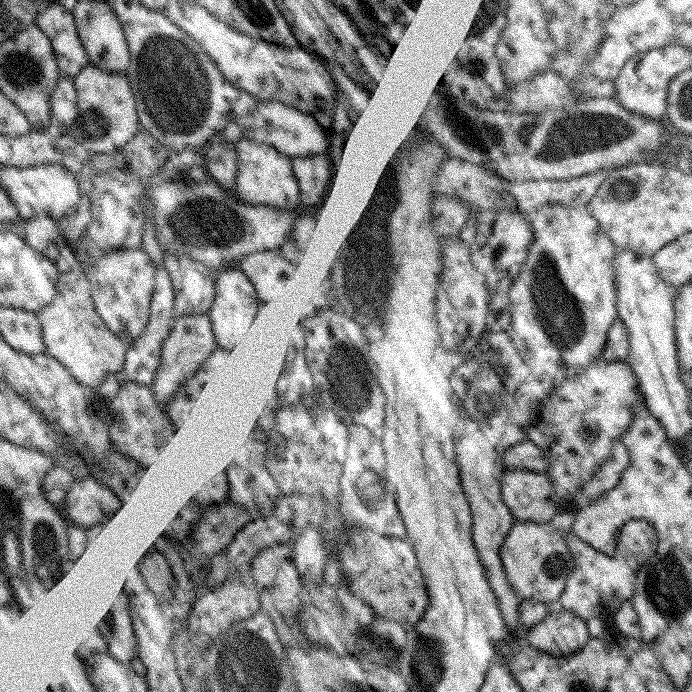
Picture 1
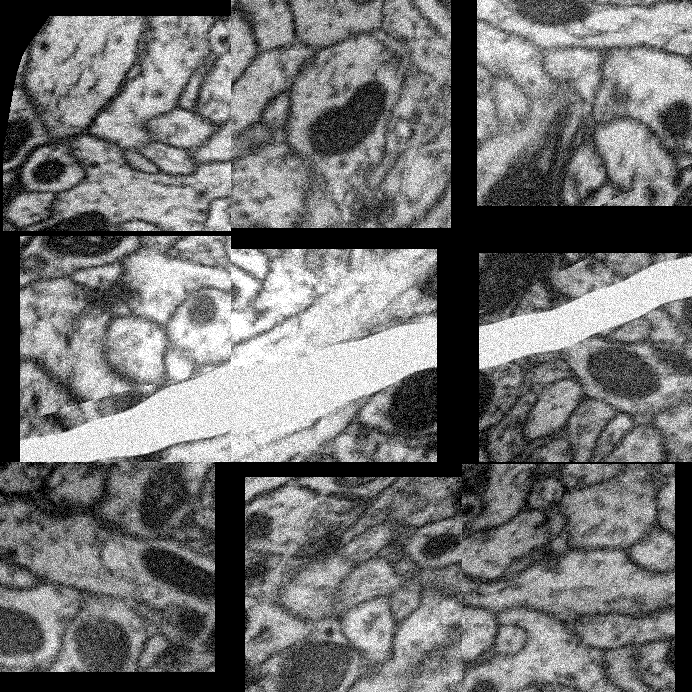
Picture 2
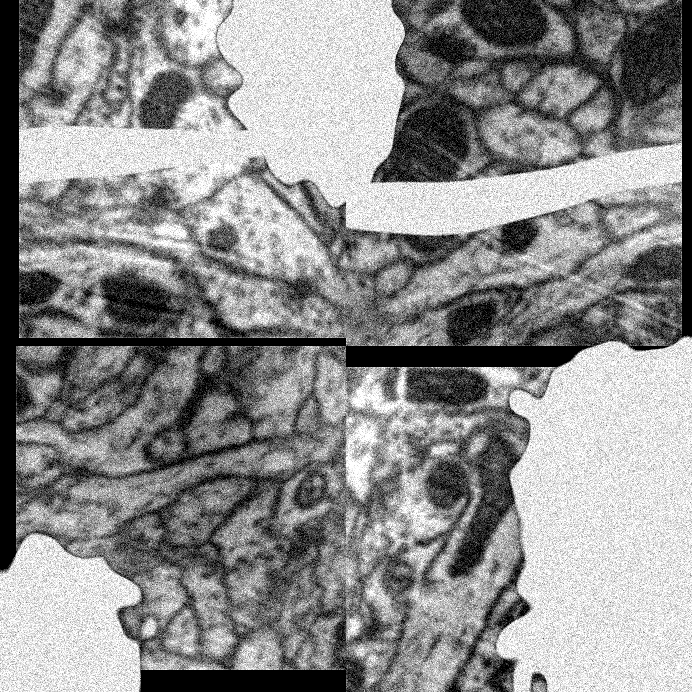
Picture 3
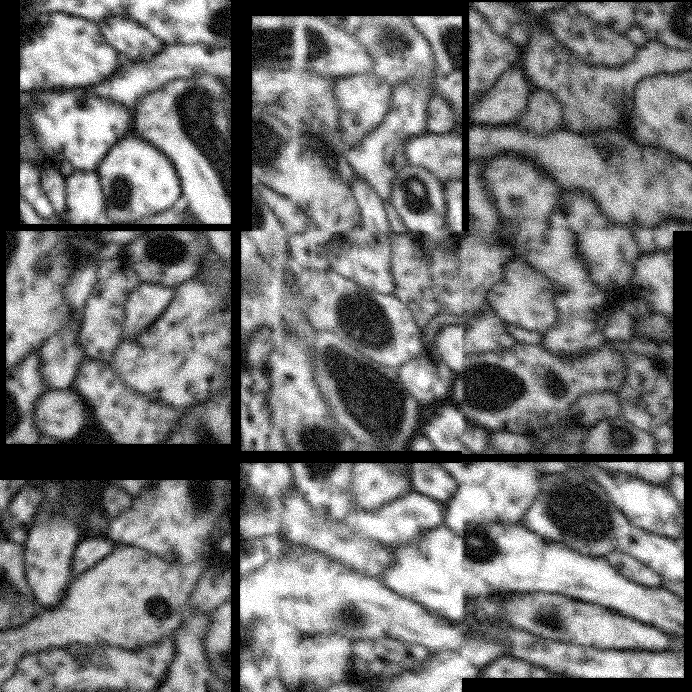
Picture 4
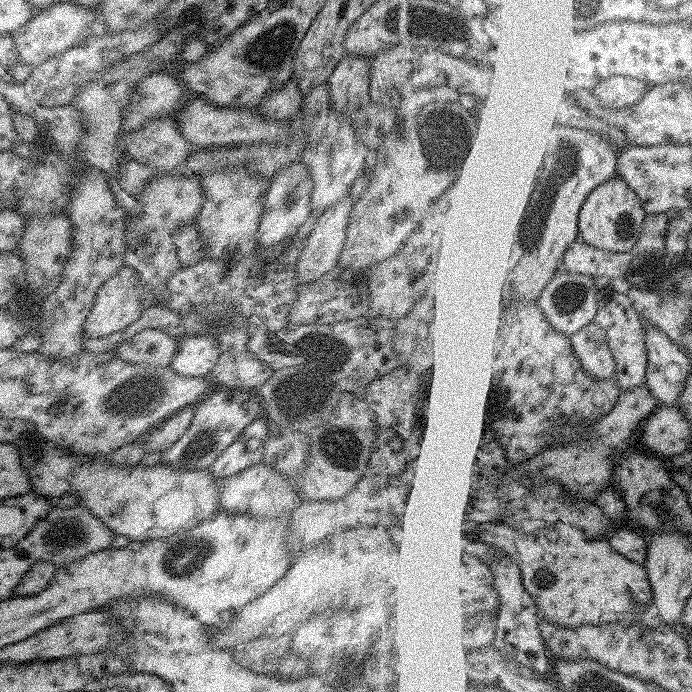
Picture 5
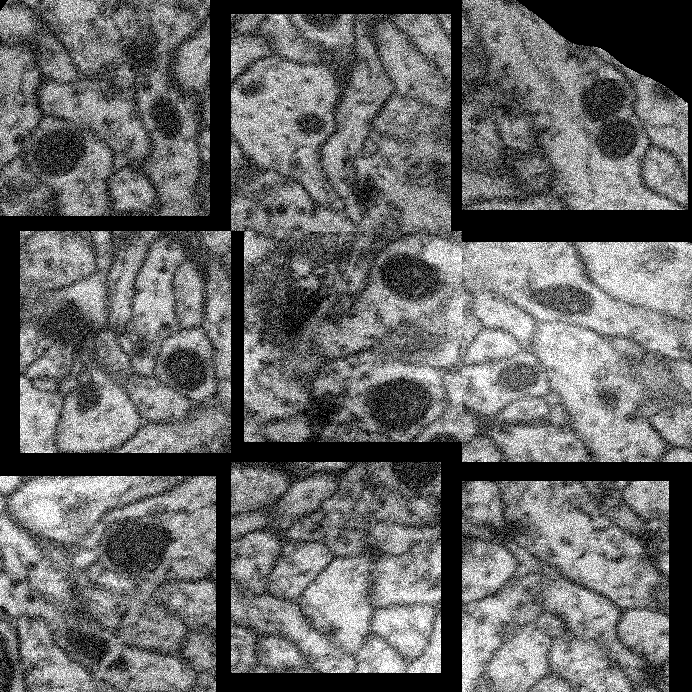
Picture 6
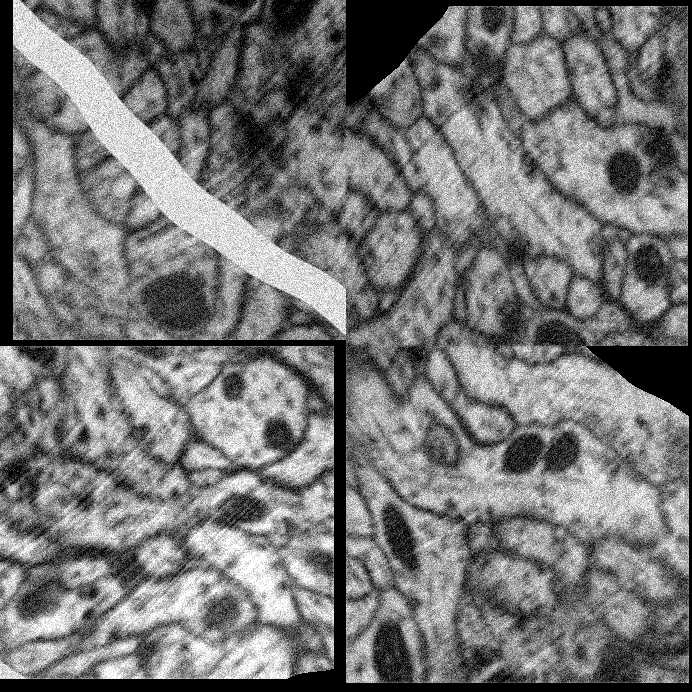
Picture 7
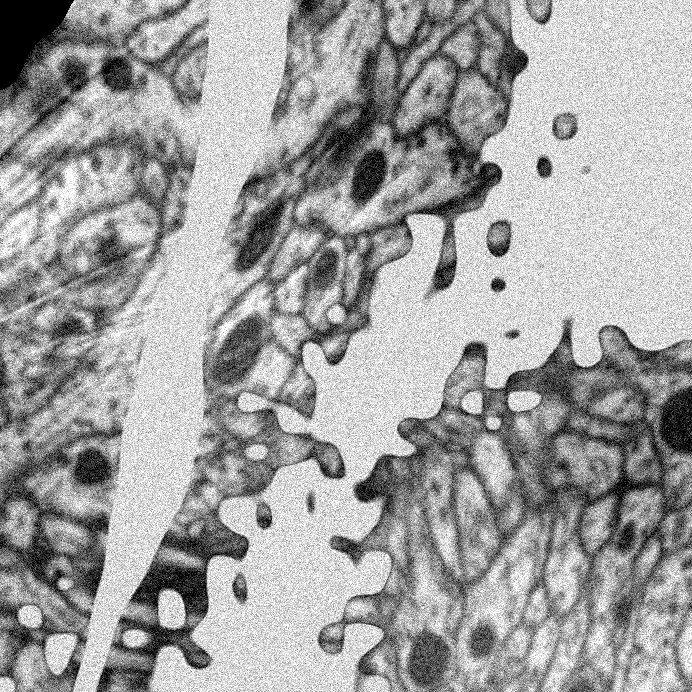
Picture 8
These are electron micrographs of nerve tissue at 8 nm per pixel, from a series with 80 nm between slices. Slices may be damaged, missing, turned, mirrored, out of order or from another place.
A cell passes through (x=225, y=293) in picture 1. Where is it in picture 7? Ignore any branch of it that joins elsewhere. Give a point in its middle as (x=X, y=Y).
(x=583, y=299)

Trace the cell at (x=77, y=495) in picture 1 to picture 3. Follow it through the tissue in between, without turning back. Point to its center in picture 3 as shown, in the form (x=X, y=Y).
(x=212, y=425)

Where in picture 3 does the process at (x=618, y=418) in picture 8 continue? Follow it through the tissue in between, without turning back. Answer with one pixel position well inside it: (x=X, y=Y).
(x=197, y=510)

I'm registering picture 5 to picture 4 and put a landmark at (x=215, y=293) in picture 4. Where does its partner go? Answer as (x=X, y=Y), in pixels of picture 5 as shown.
(x=529, y=350)

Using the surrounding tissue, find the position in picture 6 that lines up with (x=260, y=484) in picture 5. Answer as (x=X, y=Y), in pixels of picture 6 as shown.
(x=490, y=310)

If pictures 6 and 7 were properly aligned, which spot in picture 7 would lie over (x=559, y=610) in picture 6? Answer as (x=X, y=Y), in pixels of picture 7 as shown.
(x=438, y=189)

